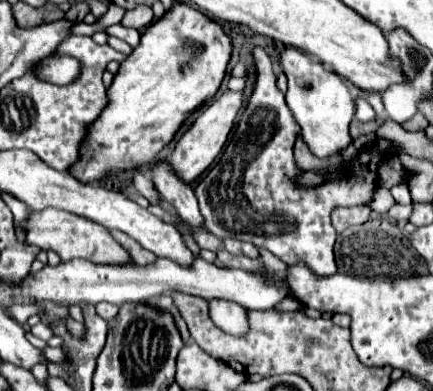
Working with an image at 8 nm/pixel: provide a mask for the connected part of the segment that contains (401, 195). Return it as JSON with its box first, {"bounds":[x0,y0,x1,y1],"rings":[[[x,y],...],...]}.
{"bounds":[391,183,411,205],"rings":[[[399,183],[399,185],[391,187],[391,193],[393,193],[393,197],[395,197],[395,201],[397,201],[397,203],[401,203],[401,205],[411,205],[409,187],[407,187],[405,183]]]}

